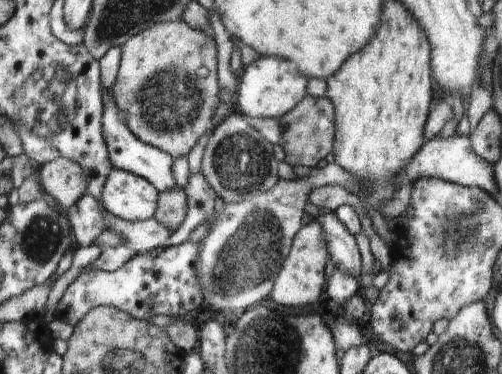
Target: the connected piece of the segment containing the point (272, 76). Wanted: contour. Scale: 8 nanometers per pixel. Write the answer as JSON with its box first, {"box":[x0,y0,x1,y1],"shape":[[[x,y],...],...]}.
{"box":[238,56,308,118],"shape":[[[278,56],[256,57],[238,74],[238,112],[252,118],[278,118],[298,105],[307,94],[308,79],[296,71],[294,64]]]}

